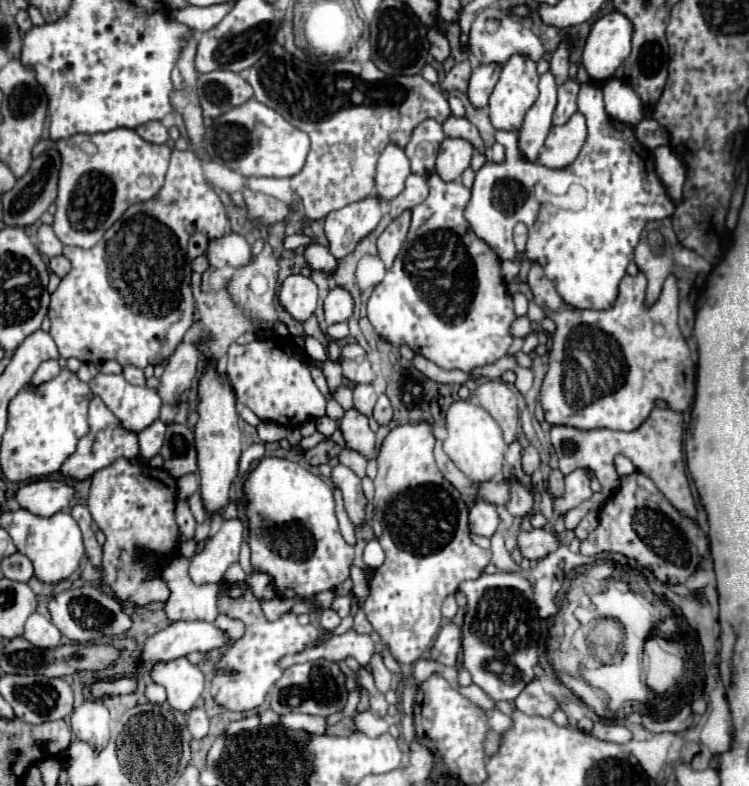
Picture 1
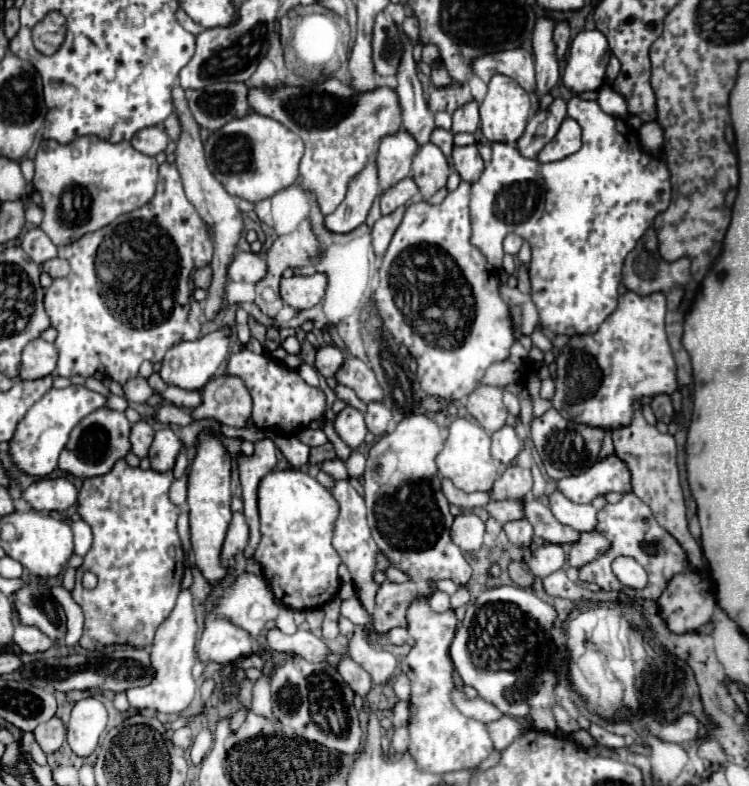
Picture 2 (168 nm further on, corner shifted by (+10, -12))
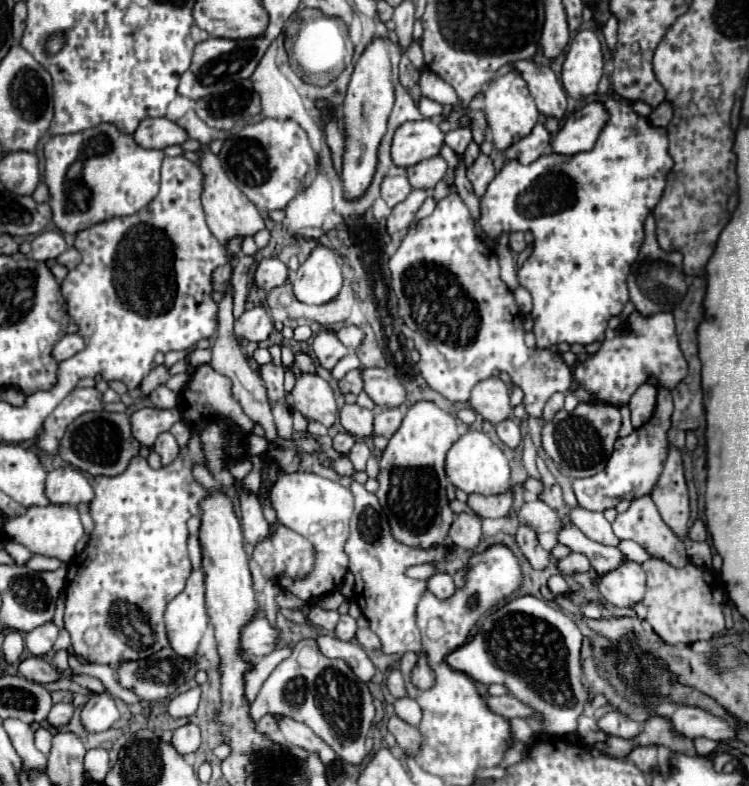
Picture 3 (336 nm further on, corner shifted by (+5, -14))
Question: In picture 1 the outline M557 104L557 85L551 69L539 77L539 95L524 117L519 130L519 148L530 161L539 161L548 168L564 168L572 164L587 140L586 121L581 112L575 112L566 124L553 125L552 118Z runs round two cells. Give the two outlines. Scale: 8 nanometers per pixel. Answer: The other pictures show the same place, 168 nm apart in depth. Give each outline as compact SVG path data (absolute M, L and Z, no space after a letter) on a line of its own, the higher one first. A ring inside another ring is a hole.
M551 69L539 77L539 95L524 117L519 130L519 148L530 161L537 161L552 129L557 104L557 85Z
M575 112L566 124L552 125L537 161L556 169L572 164L587 140L586 126L581 112Z

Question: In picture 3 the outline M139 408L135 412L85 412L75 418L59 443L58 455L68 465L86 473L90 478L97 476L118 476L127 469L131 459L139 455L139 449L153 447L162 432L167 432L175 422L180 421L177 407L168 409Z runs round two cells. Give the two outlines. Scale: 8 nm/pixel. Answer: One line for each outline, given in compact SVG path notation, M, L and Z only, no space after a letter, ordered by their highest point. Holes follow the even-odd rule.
M177 407L168 409L139 408L135 412L129 412L130 425L133 437L143 447L153 447L155 440L162 432L167 432L175 422L180 421L180 412Z
M85 412L75 418L59 443L58 455L68 465L86 473L90 478L118 476L127 469L131 459L139 455L141 445L133 437L129 412Z

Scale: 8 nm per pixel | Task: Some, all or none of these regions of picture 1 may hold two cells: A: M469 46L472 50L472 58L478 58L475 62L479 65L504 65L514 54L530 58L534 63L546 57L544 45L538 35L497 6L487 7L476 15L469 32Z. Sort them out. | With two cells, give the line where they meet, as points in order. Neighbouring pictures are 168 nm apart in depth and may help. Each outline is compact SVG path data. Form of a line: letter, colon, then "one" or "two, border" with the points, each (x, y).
A: one

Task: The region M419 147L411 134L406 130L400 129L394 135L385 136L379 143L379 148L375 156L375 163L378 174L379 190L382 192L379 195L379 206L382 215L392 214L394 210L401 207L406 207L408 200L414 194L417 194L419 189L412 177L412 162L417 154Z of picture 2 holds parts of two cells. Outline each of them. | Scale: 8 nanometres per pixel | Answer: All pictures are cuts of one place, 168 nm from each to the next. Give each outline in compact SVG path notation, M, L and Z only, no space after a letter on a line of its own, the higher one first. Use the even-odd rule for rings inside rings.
M403 129L394 135L382 138L375 156L381 192L412 176L412 162L418 149L414 137Z
M412 176L404 178L404 180L398 182L398 185L383 191L378 197L382 215L392 214L394 210L406 207L408 200L418 191L418 186Z

